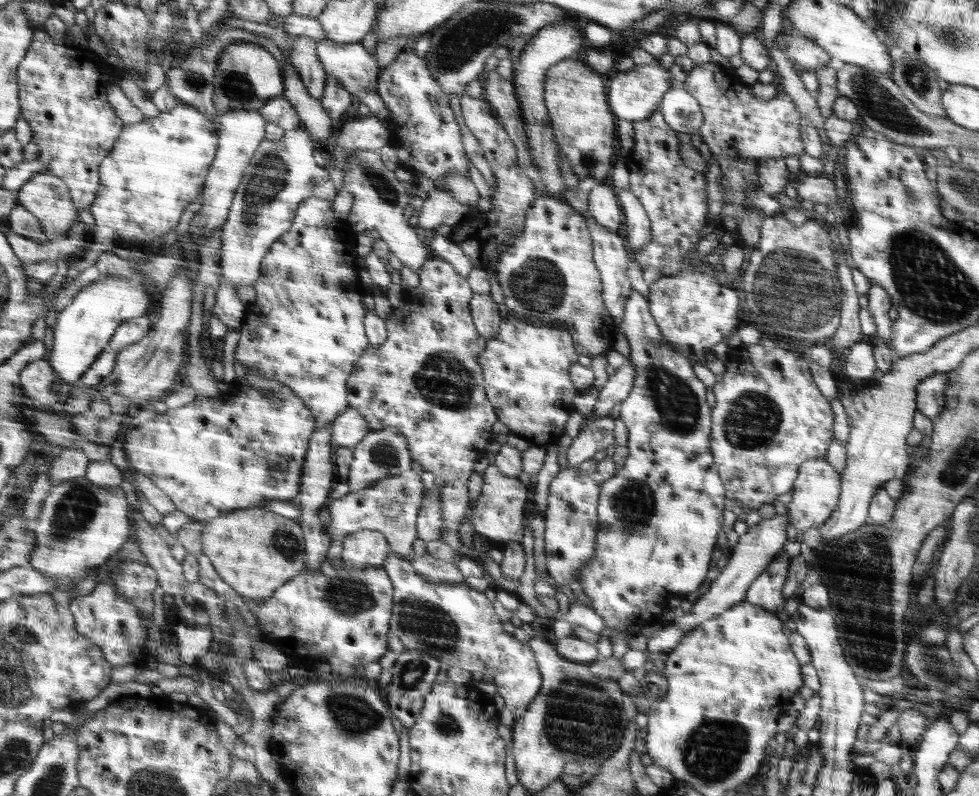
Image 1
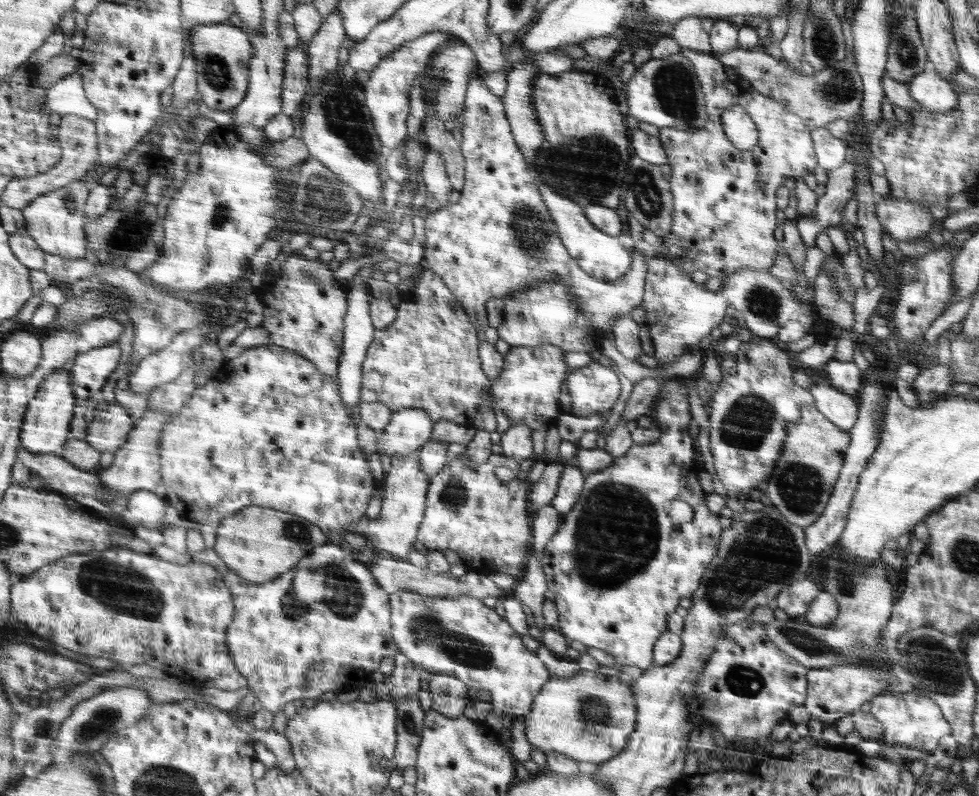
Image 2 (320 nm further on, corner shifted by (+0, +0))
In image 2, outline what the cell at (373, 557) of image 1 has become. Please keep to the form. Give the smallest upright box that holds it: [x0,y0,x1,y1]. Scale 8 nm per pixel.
[361,453,429,561]

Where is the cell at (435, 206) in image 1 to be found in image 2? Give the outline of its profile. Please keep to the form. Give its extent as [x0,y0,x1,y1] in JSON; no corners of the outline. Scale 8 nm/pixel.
[421,149,453,207]

